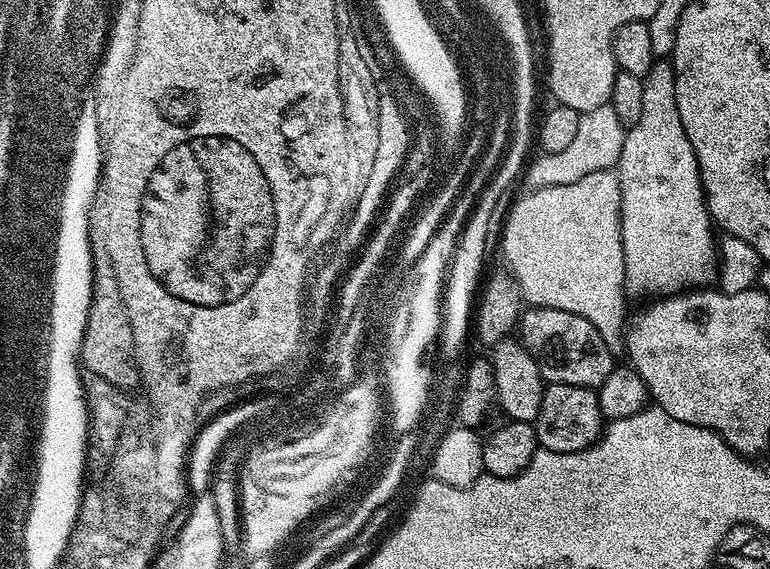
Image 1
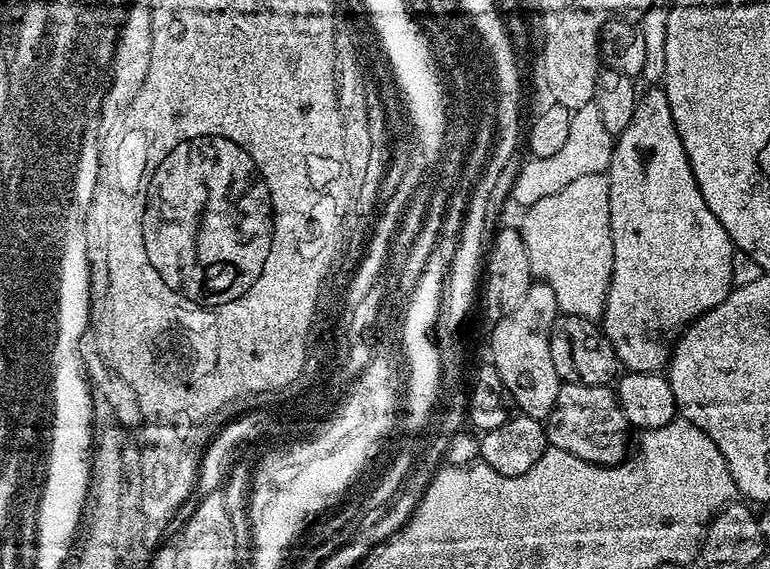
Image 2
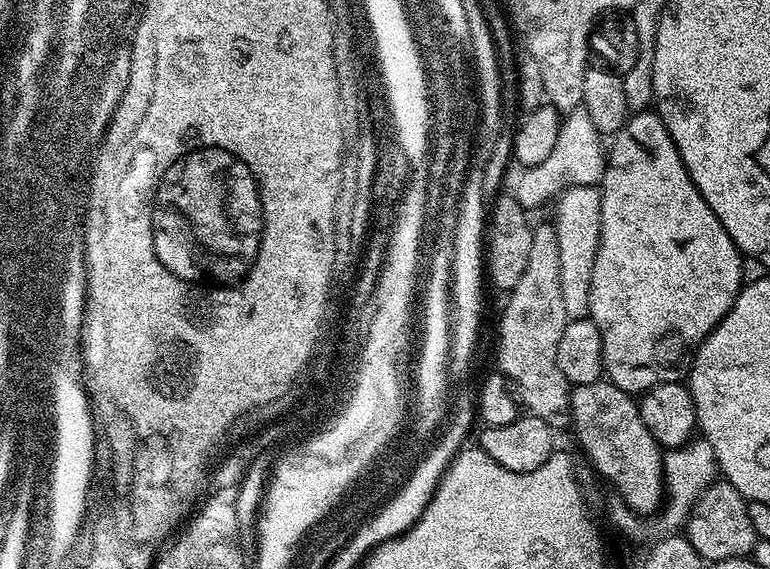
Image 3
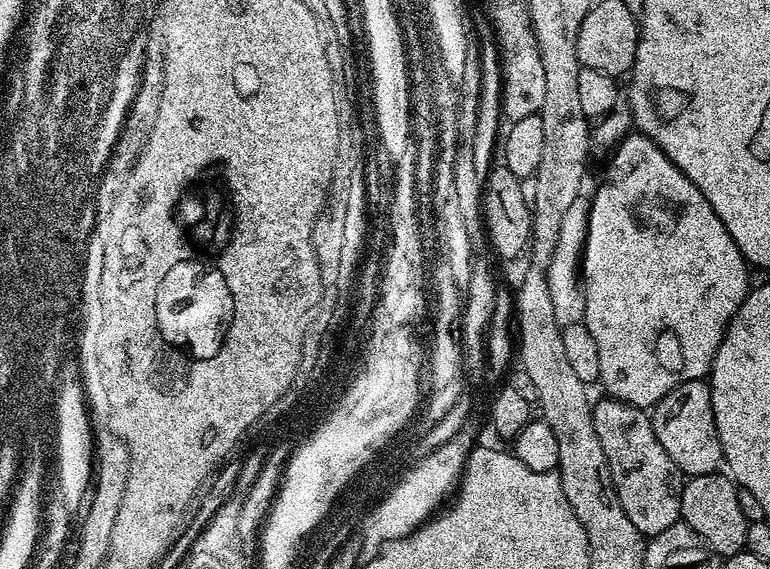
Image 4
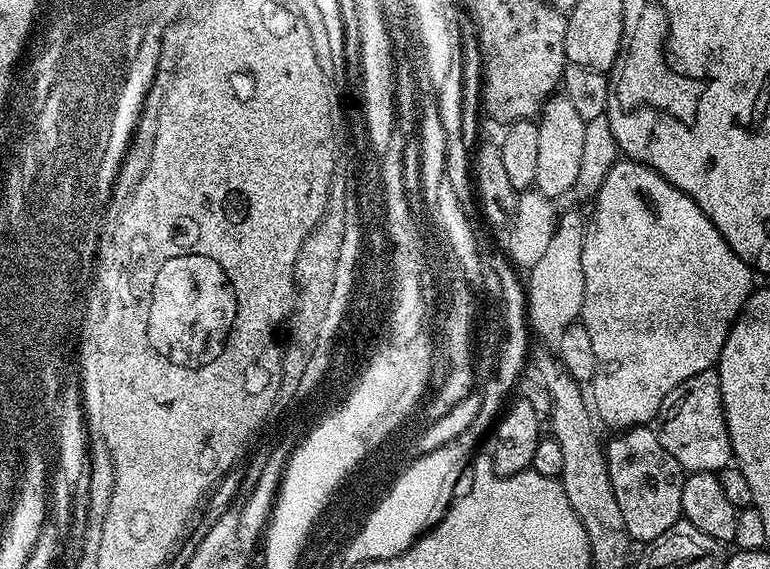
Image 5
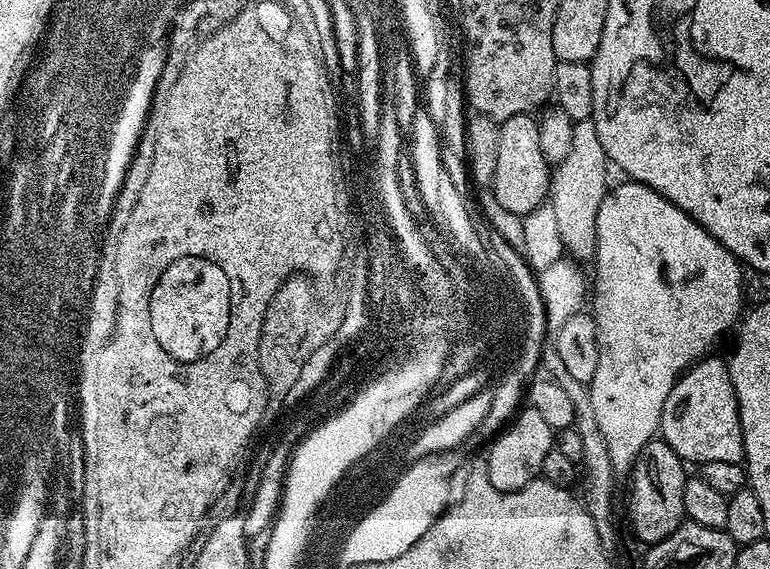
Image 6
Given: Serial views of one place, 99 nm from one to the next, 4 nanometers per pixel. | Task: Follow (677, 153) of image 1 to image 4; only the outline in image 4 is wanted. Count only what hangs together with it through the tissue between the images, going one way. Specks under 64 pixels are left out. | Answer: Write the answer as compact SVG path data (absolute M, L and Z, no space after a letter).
M629 134L618 145L616 151L611 153L608 169L604 172L604 181L596 188L596 193L590 196L588 206L588 237L584 243L582 257L582 287L584 290L584 319L582 323L590 330L590 338L598 348L599 383L609 397L621 400L623 404L632 404L636 408L645 410L653 406L665 396L672 388L679 388L682 382L691 380L704 380L712 371L712 360L716 356L718 346L724 337L724 329L732 320L732 315L739 310L742 302L748 297L750 291L750 268L744 256L738 250L734 238L722 226L718 214L702 198L702 190L662 154L662 150L650 138L639 134Z

